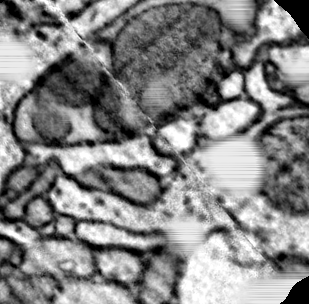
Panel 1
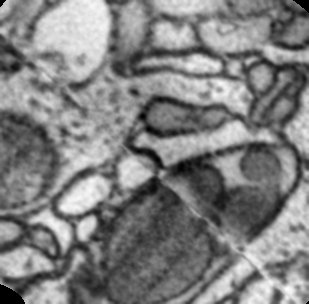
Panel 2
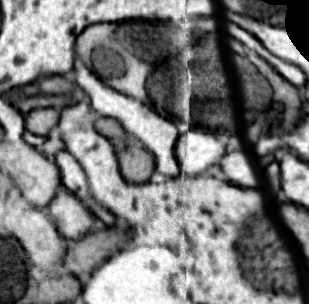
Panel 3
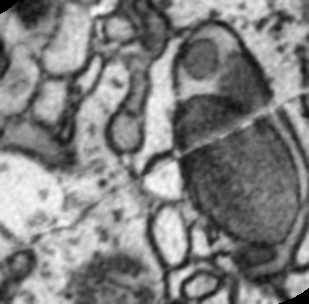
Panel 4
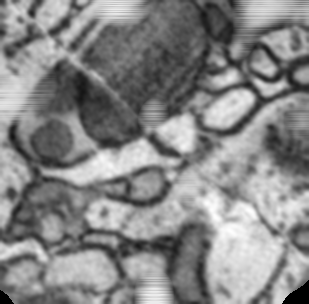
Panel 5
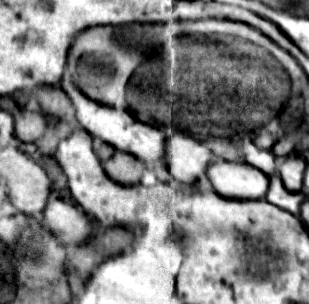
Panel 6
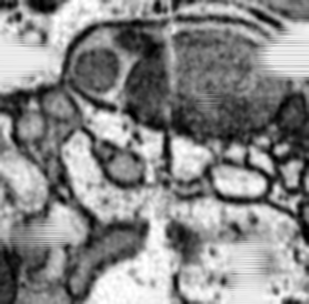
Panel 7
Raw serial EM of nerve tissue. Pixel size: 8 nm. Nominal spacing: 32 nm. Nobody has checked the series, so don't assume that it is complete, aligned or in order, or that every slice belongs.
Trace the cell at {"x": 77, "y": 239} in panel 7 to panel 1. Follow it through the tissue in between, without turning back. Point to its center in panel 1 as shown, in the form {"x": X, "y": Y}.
{"x": 115, "y": 265}

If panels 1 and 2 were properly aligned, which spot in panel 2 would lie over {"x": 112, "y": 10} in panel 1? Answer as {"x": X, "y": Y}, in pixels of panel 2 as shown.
{"x": 215, "y": 287}

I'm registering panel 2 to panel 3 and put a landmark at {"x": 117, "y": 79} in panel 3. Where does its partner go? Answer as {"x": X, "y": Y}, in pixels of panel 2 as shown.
{"x": 241, "y": 156}

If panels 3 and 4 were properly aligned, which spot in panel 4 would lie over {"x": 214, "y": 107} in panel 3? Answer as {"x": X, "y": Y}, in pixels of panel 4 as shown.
{"x": 209, "y": 170}

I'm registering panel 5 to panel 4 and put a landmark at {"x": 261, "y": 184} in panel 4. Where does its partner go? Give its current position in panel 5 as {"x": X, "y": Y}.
{"x": 148, "y": 41}

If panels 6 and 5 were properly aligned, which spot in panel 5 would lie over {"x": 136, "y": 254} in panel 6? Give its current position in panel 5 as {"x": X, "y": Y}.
{"x": 218, "y": 234}

